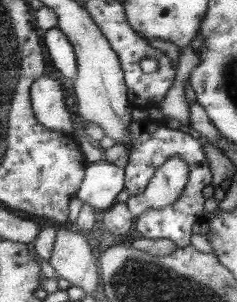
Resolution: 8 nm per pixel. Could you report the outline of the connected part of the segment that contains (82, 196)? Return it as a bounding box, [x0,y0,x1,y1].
[77,161,127,211]

